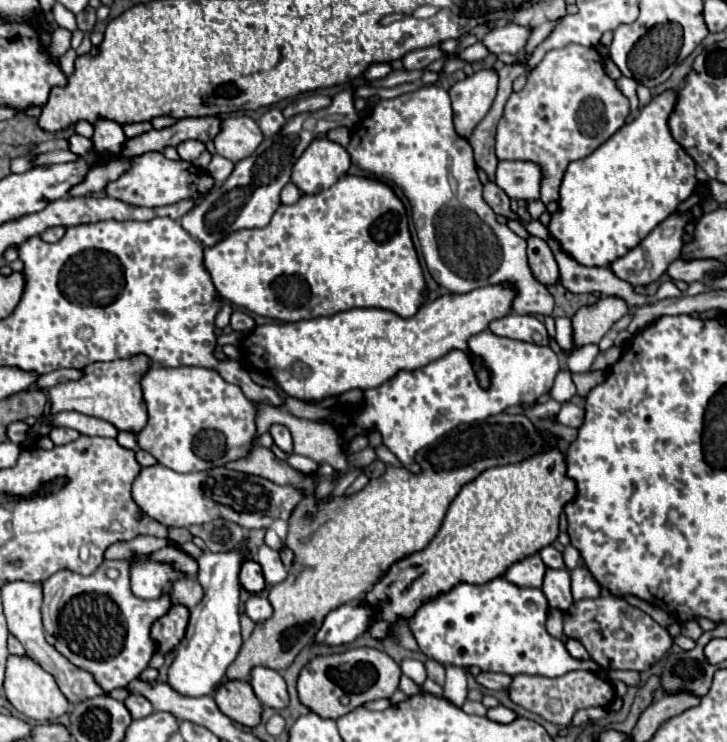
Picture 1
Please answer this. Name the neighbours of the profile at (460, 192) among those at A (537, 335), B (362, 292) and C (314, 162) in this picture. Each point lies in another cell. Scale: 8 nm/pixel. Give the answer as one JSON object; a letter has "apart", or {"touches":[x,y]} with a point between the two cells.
{"A":{"touches":[522,314]},"B":{"touches":[378,179]},"C":{"touches":[348,154]}}

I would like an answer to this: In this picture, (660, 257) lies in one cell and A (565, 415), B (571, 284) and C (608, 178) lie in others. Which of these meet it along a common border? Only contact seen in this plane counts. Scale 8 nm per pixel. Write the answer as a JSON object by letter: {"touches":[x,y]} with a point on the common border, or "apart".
{"A":"apart","B":{"touches":[620,278]},"C":{"touches":[642,238]}}

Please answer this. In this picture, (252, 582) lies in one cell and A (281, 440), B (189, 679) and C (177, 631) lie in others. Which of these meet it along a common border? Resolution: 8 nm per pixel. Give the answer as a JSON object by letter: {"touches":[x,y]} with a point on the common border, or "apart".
{"A":"apart","B":{"touches":[239,573]},"C":"apart"}

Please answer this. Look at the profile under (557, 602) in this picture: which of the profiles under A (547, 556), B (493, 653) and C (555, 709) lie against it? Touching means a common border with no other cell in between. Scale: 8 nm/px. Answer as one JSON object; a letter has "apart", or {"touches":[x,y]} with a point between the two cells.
{"A":{"touches":[556,568]},"B":{"touches":[546,597]},"C":"apart"}

